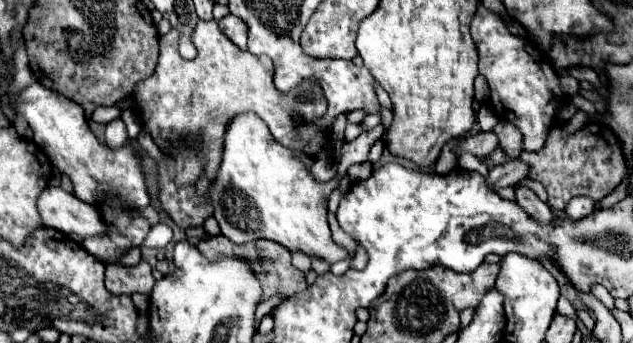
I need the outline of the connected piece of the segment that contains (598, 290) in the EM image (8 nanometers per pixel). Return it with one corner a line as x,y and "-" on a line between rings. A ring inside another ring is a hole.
596,284
592,286
591,292
600,300
612,313
612,310
615,308
614,299
608,290
601,284

